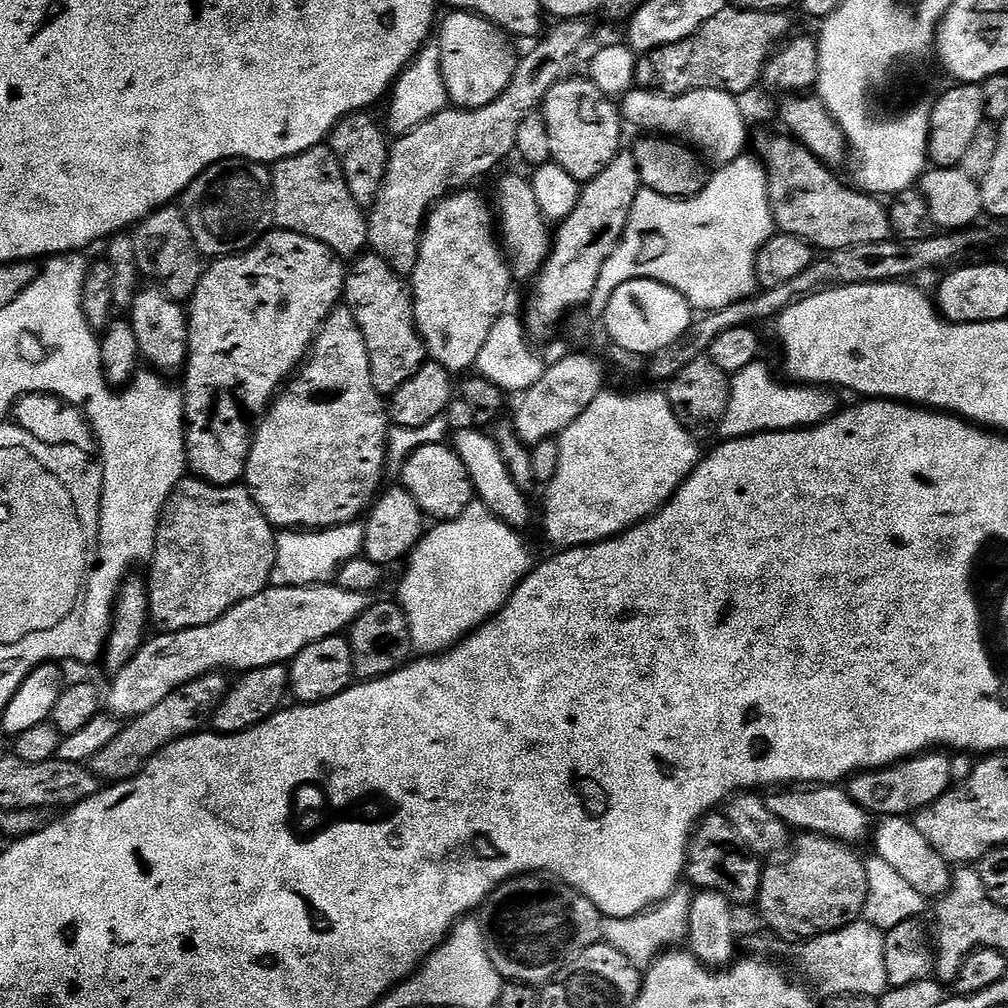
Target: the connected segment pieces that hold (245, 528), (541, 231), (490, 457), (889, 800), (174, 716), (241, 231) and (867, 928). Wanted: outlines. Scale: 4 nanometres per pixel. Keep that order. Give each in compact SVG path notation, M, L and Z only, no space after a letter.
M185 478L177 484L172 492L172 497L168 499L168 505L164 508L164 513L160 515L160 525L156 531L156 550L152 554L148 576L146 575L146 583L148 586L148 610L150 620L153 625L157 624L160 632L177 632L178 630L186 630L194 626L206 626L210 622L214 622L218 618L222 618L222 614L226 614L226 610L230 610L238 602L246 602L246 598L254 598L254 594L263 592L269 587L272 571L276 569L276 541L277 533L272 527L272 523L262 514L262 510L254 502L254 498L244 486L229 486L227 484L211 484L199 478Z
M520 176L506 177L496 192L494 208L498 213L499 223L502 225L502 244L510 257L515 279L531 281L539 276L540 269L548 261L553 241L549 225L544 215L538 210L538 202L534 202L534 190L531 183L525 177L524 180Z
M467 426L456 436L454 447L458 458L462 458L462 466L470 474L472 491L478 500L491 510L502 522L512 528L524 530L532 520L532 508L528 505L529 497L518 486L514 486L514 478L510 478L510 470L506 470L506 462L502 462L502 454L498 450L495 439L488 436L487 431L476 426Z
M932 750L927 754L913 756L910 760L901 760L900 763L892 764L889 768L858 772L847 781L846 791L849 798L858 802L862 810L871 812L873 817L912 818L926 806L938 802L938 798L945 796L949 788L953 787L951 765L951 759L943 751Z
M220 674L198 678L178 690L174 690L174 694L170 694L162 702L158 702L158 706L154 706L154 710L146 710L146 714L142 714L136 717L135 720L125 723L114 738L114 742L110 742L110 746L98 750L98 754L92 757L90 767L96 779L113 785L120 784L123 780L134 778L138 773L143 772L145 766L163 748L170 746L175 740L181 740L192 735L193 732L201 731L209 723L210 717L215 713L217 706L224 700L224 695L228 693L229 681L226 682L223 679L225 677Z
M224 160L210 165L184 193L182 211L201 256L235 256L253 248L267 232L273 231L276 223L269 165L255 164L253 160Z
M856 920L850 926L833 932L822 932L803 945L804 968L825 992L825 997L870 996L879 998L889 991L886 978L884 932L868 920Z

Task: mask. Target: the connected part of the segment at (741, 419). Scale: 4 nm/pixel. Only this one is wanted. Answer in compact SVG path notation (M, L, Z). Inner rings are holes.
M764 362L746 366L746 370L738 370L731 377L731 382L730 402L726 406L726 414L718 429L719 435L722 434L721 437L724 440L736 440L740 436L757 436L759 432L787 432L789 428L814 428L817 424L823 424L828 417L835 416L841 407L839 398L835 396L837 393L827 387L779 384Z

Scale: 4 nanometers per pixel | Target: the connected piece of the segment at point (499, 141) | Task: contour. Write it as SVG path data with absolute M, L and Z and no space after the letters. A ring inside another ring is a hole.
M581 18L553 24L556 25L553 28L551 25L543 39L536 42L541 44L517 59L510 86L490 106L449 106L413 132L391 141L384 185L367 213L368 248L400 276L411 277L418 266L420 237L433 207L445 196L467 189L475 176L494 171L508 155L511 157L516 151L522 122L534 115L552 87L565 79L568 63L588 40L589 21Z

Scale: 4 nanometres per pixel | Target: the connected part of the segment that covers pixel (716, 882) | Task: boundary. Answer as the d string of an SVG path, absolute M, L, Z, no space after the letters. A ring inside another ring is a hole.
M709 814L696 825L688 842L686 876L697 889L722 894L733 906L755 905L760 899L761 875L761 861L745 850L742 838L738 838L734 826L723 814Z

